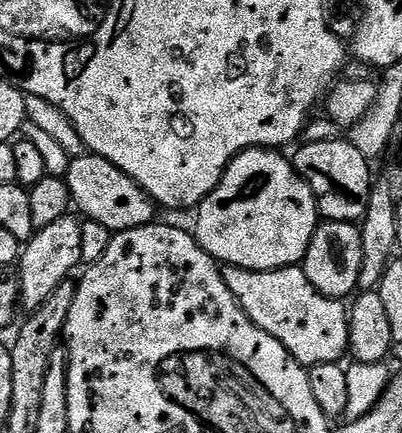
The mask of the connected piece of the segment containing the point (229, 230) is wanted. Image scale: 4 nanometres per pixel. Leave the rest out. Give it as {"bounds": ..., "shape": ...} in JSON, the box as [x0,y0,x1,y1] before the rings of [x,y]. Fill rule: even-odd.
{"bounds":[193,148,321,270],"shape":[[[275,148],[242,150],[223,171],[213,192],[197,207],[199,219],[193,233],[199,246],[210,258],[223,266],[236,266],[246,270],[280,270],[286,266],[299,266],[313,240],[313,232],[321,221],[319,204],[311,185],[299,175],[290,157],[282,158]]]}

